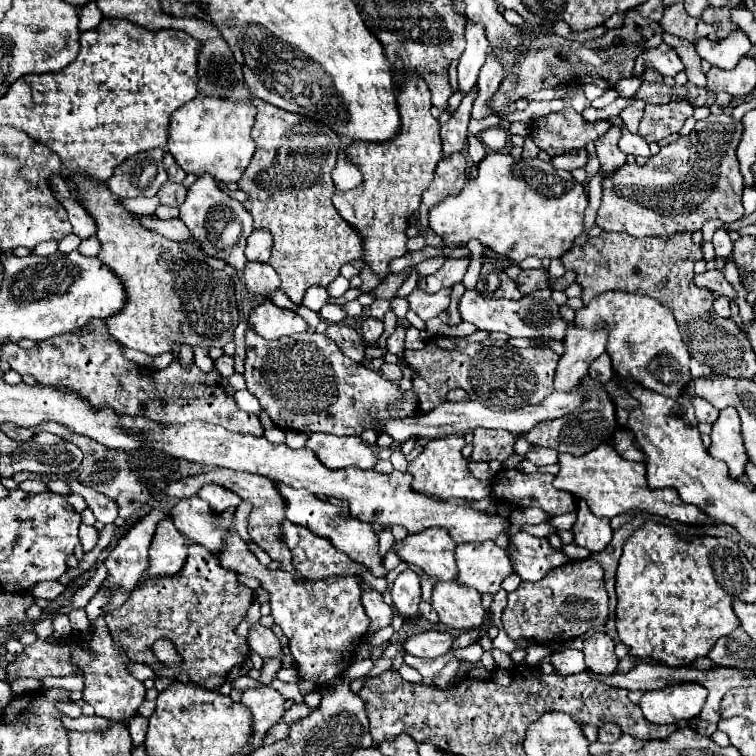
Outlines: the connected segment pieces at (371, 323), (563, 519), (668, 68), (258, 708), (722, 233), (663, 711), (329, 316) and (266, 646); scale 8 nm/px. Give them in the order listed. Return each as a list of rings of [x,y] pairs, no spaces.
[[[368,317],[362,321],[362,339],[366,343],[378,343],[382,333],[384,333],[384,323],[380,319]]]
[[[574,509],[572,513],[566,513],[566,515],[552,517],[552,519],[550,519],[550,523],[552,523],[554,527],[558,527],[560,531],[562,531],[562,529],[572,529],[572,525],[576,523],[576,509]]]
[[[660,43],[658,47],[654,47],[650,51],[644,51],[636,59],[636,73],[646,71],[648,67],[656,69],[662,75],[670,75],[670,77],[674,77],[676,73],[680,73],[684,69],[684,65],[682,65],[680,57],[676,55],[676,51],[666,43]]]
[[[258,685],[252,689],[246,689],[242,693],[242,703],[252,711],[254,715],[254,739],[252,739],[252,747],[258,749],[262,743],[262,737],[268,733],[268,729],[280,721],[280,717],[284,715],[284,703],[286,699],[268,685]]]
[[[720,227],[720,229],[714,233],[712,243],[714,243],[714,249],[716,249],[716,255],[718,255],[718,257],[728,257],[728,255],[732,253],[732,241],[730,241],[726,229]]]
[[[672,685],[672,689],[646,691],[640,699],[640,709],[650,723],[678,723],[700,715],[706,701],[702,685]]]
[[[326,303],[318,313],[320,313],[320,319],[326,323],[340,323],[346,317],[346,311],[334,303]]]
[[[258,621],[250,625],[250,635],[248,635],[248,643],[250,647],[254,647],[254,651],[260,657],[280,657],[282,647],[278,637],[274,635],[274,631],[270,627],[260,625]]]

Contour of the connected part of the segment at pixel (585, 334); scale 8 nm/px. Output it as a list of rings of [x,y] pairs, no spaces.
[[[570,323],[566,339],[564,339],[564,355],[558,361],[556,375],[554,375],[554,389],[556,391],[572,391],[576,389],[582,379],[588,375],[588,369],[596,357],[600,357],[606,349],[608,333],[604,329],[586,331],[578,329]]]

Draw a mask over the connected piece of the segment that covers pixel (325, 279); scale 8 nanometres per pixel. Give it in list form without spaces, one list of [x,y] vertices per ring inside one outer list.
[[[256,101],[254,105],[258,109],[252,129],[256,153],[238,181],[238,187],[248,195],[242,205],[252,215],[254,229],[272,233],[274,247],[268,263],[282,279],[280,289],[292,303],[300,305],[308,287],[328,287],[344,263],[362,259],[360,235],[354,233],[332,205],[336,187],[330,175],[338,161],[340,139],[324,123],[310,117],[276,109],[266,101]]]

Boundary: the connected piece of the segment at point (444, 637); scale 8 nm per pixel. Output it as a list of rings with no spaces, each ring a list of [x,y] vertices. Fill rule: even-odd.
[[[422,631],[404,641],[404,649],[414,655],[414,657],[426,657],[434,659],[438,655],[444,655],[450,651],[452,645],[452,635],[450,633],[440,633],[440,631]]]

